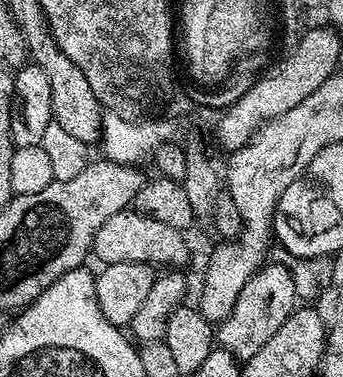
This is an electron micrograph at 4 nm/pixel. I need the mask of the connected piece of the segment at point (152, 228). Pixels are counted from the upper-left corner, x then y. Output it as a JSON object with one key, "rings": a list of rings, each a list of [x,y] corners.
{"rings":[[[127,209],[108,217],[104,225],[100,225],[100,233],[96,233],[92,248],[93,258],[99,259],[99,264],[107,263],[167,263],[165,266],[170,269],[182,269],[190,259],[190,247],[186,244],[187,236],[181,231],[172,229],[172,225],[163,225],[161,221],[152,221],[152,217],[144,217],[139,211]]]}

